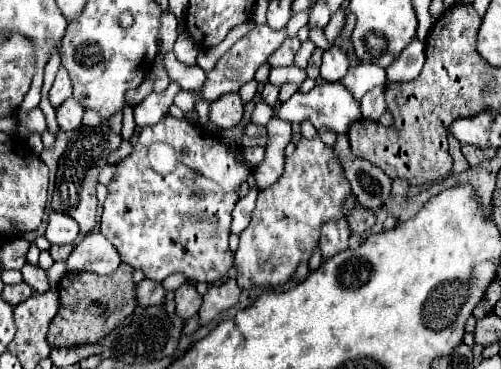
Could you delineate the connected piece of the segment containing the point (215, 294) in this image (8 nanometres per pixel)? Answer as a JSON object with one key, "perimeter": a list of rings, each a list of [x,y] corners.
{"perimeter":[[[233,278],[225,280],[219,288],[211,286],[207,290],[207,294],[203,296],[203,304],[201,304],[201,310],[197,314],[199,316],[199,326],[205,326],[215,316],[219,316],[221,312],[235,306],[237,300],[239,300],[239,294],[241,294],[241,290],[239,290],[239,286]]]}

